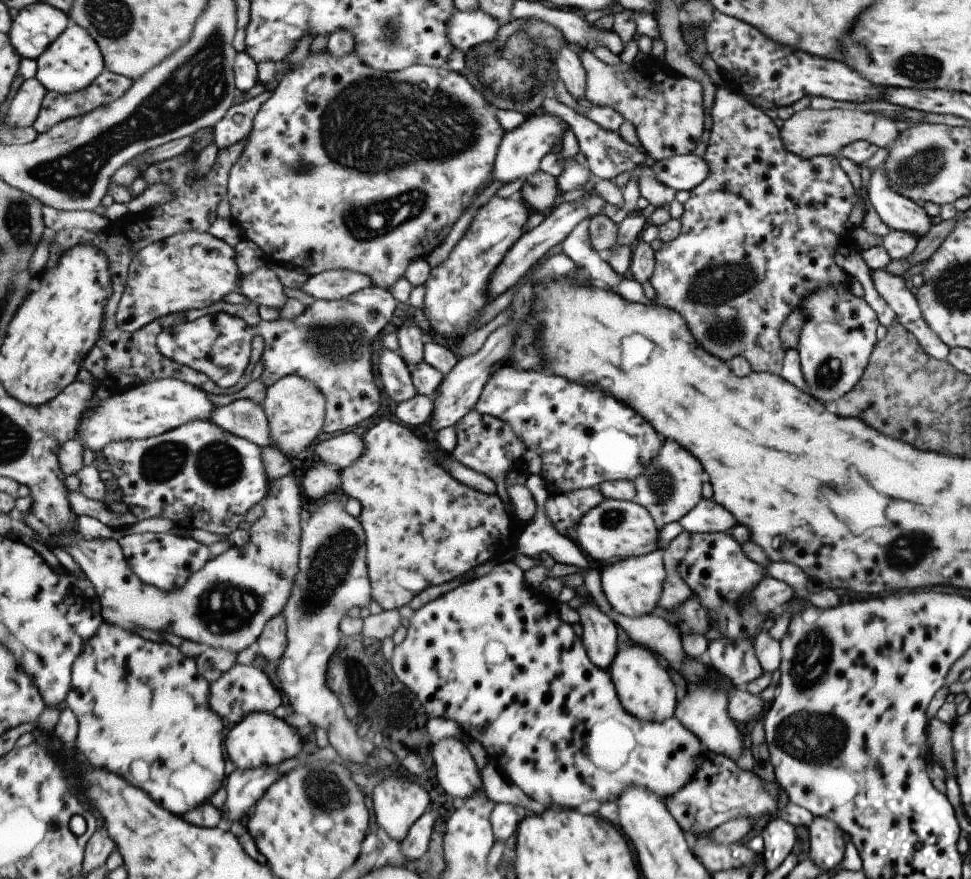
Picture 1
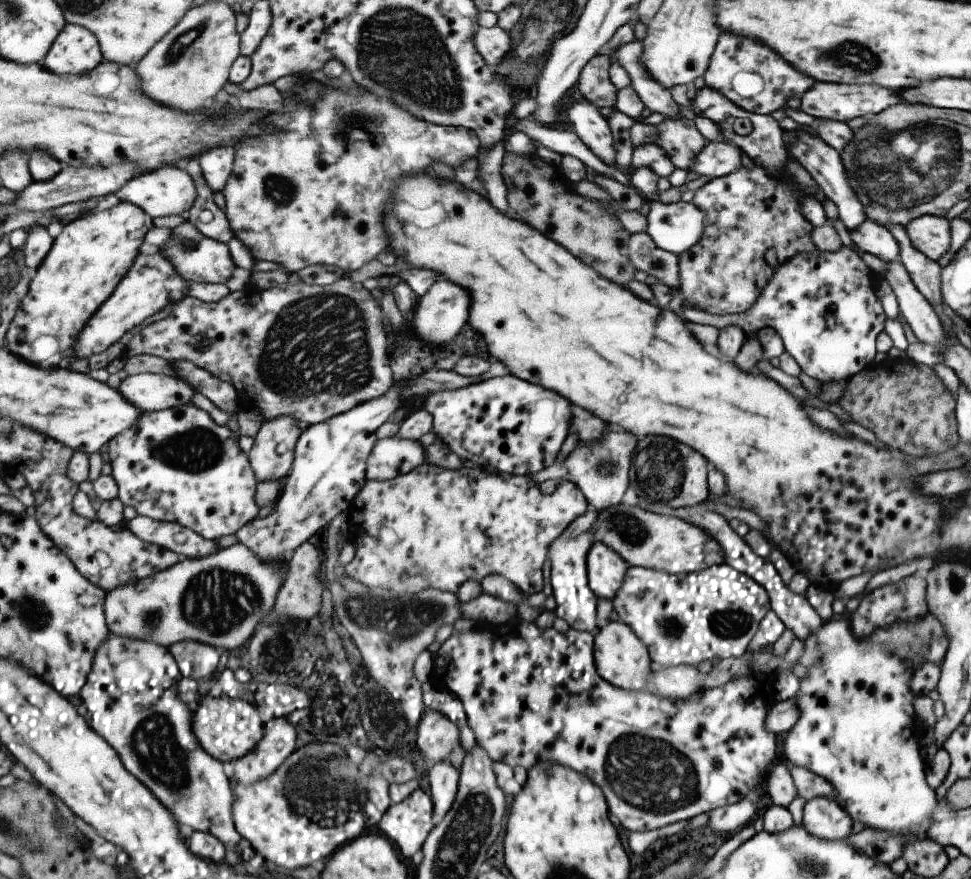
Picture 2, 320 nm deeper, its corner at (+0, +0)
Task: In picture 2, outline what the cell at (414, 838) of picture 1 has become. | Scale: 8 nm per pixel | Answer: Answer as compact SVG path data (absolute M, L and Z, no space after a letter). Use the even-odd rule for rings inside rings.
M437 764L431 770L429 780L432 800L435 801L436 824L445 818L445 814L451 810L451 804L455 802L460 785L461 771L449 764Z

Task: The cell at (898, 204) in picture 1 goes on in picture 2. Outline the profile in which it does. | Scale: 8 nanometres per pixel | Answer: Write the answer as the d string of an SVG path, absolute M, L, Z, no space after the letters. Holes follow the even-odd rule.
M924 215L904 228L909 241L928 260L943 263L950 248L950 225L943 217Z

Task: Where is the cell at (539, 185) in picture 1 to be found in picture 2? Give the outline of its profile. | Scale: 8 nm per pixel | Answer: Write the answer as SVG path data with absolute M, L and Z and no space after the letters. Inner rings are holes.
M509 151L502 171L508 188L507 198L517 218L557 241L607 281L625 287L633 280L636 270L629 263L627 247L630 235L615 214L607 212L599 201L577 194L575 184L564 175L561 166L545 162L536 152L521 156Z

